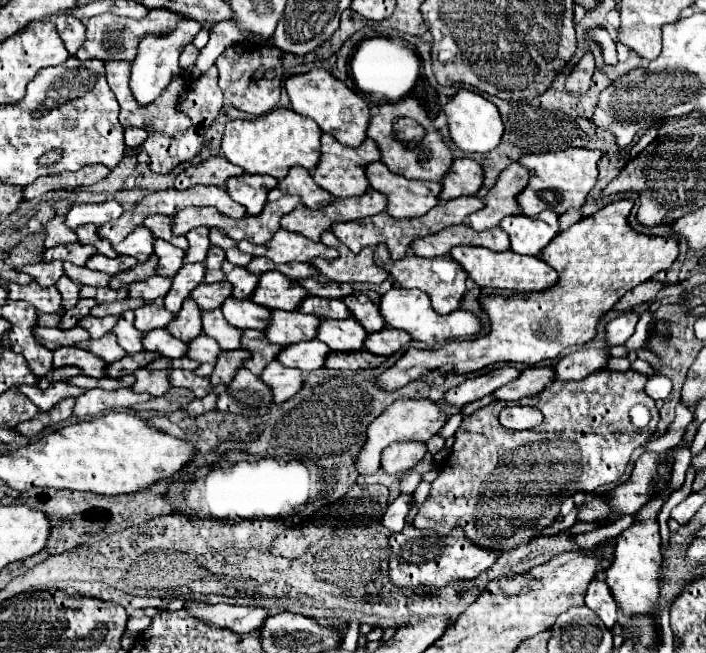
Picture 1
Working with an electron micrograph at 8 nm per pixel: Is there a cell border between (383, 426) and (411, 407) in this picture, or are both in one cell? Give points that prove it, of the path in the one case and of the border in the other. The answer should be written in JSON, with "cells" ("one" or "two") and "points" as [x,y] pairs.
{"cells":"one","points":[[397,413]]}

